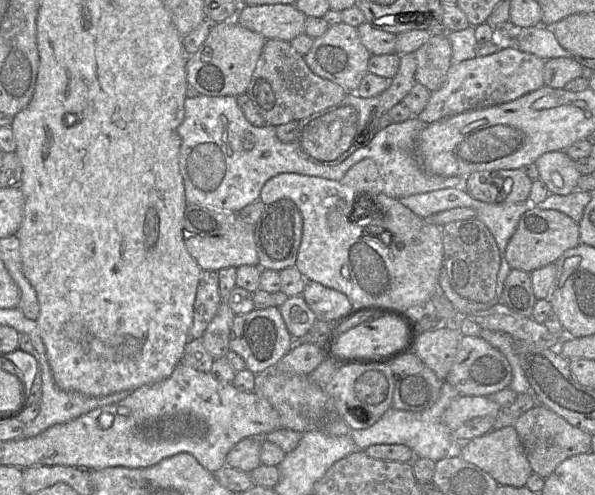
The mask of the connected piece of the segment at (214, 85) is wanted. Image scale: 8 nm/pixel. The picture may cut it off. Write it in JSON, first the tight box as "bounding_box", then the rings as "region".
{"bounding_box":[187,21,266,96],"region":[[[237,21],[212,23],[209,35],[187,61],[188,84],[207,96],[239,96],[246,93],[266,38]]]}

